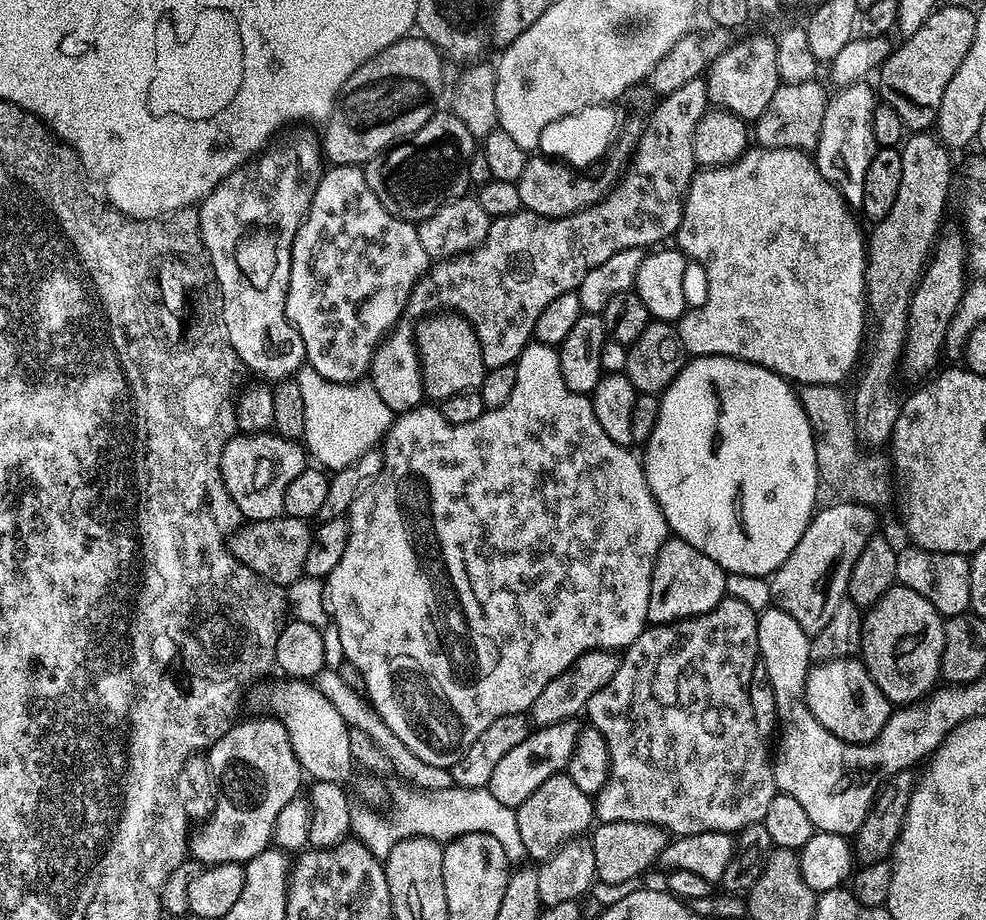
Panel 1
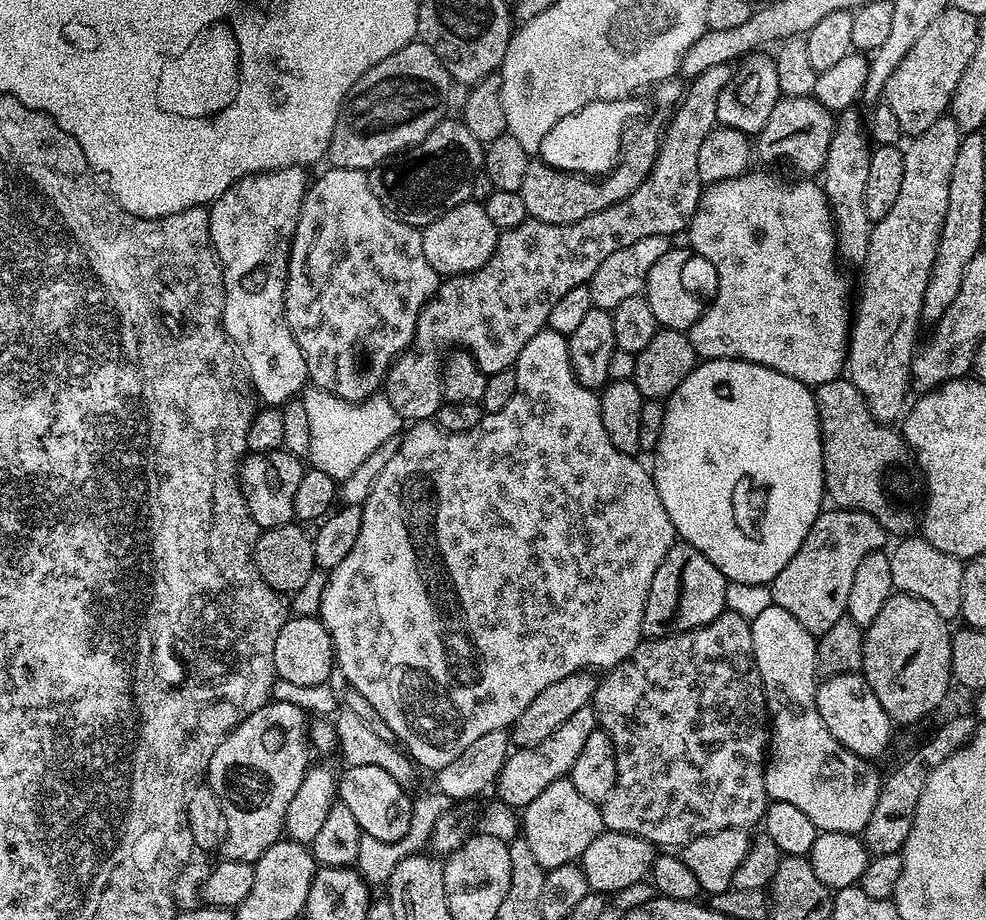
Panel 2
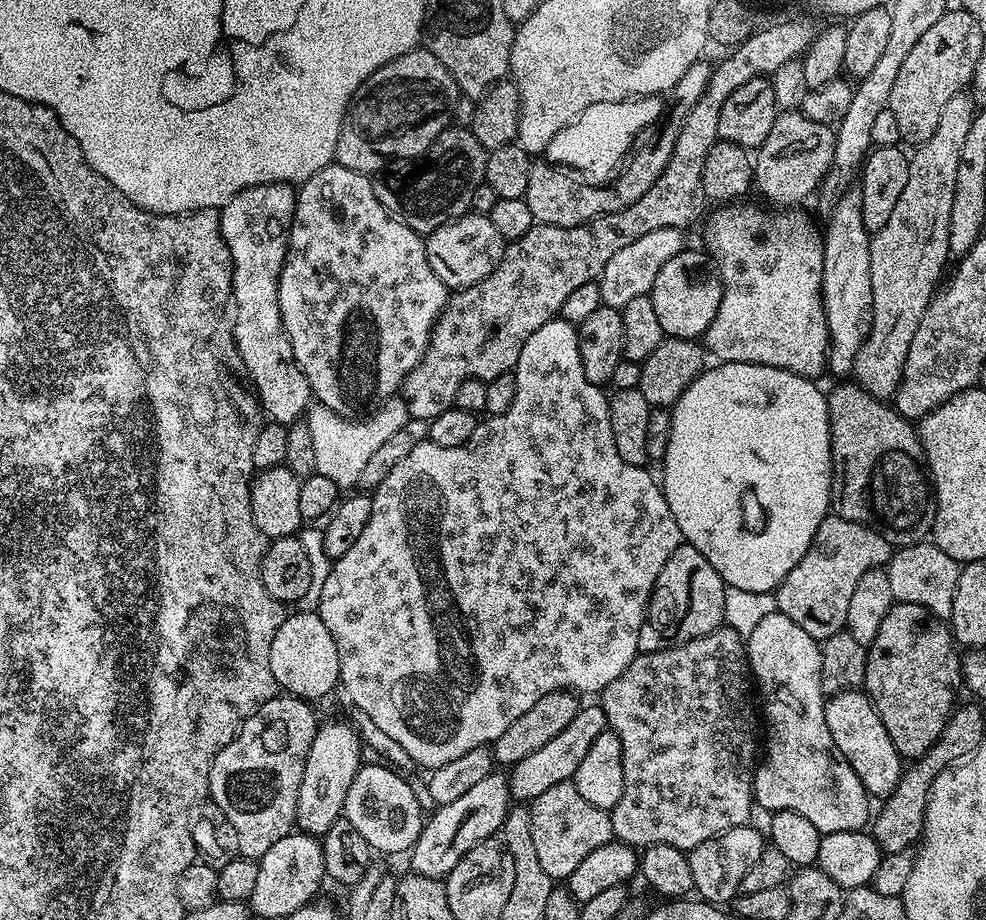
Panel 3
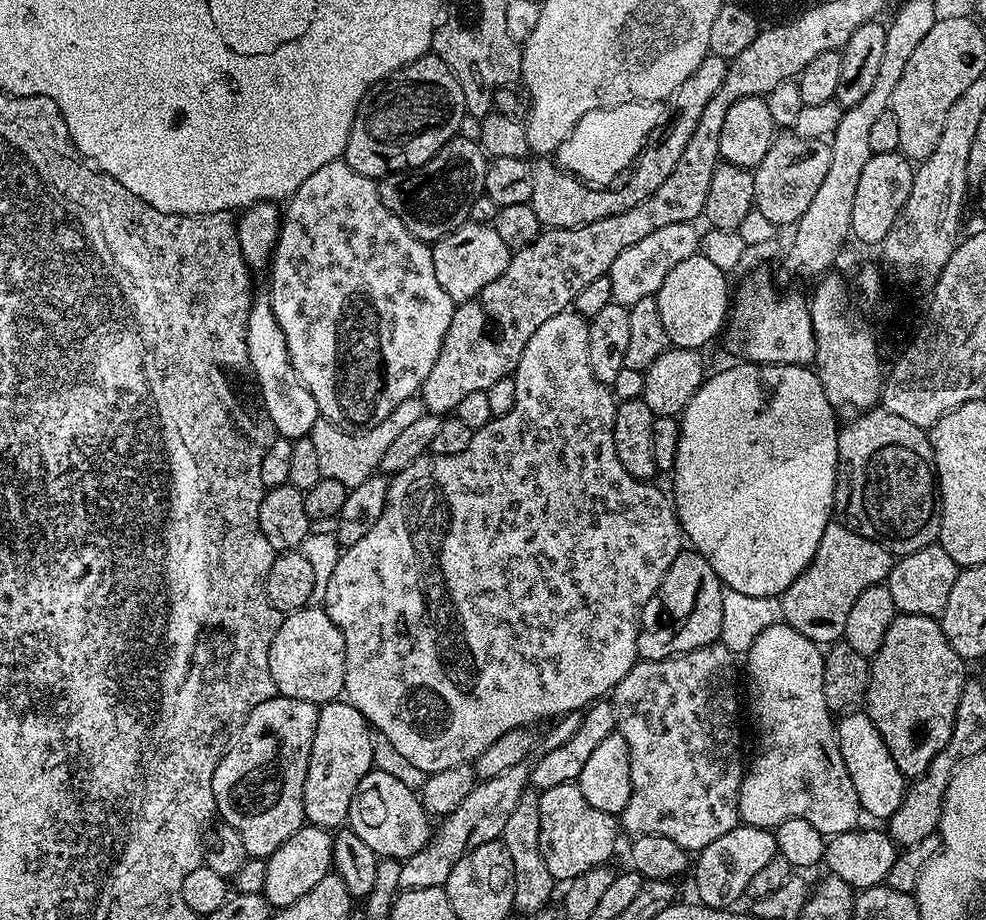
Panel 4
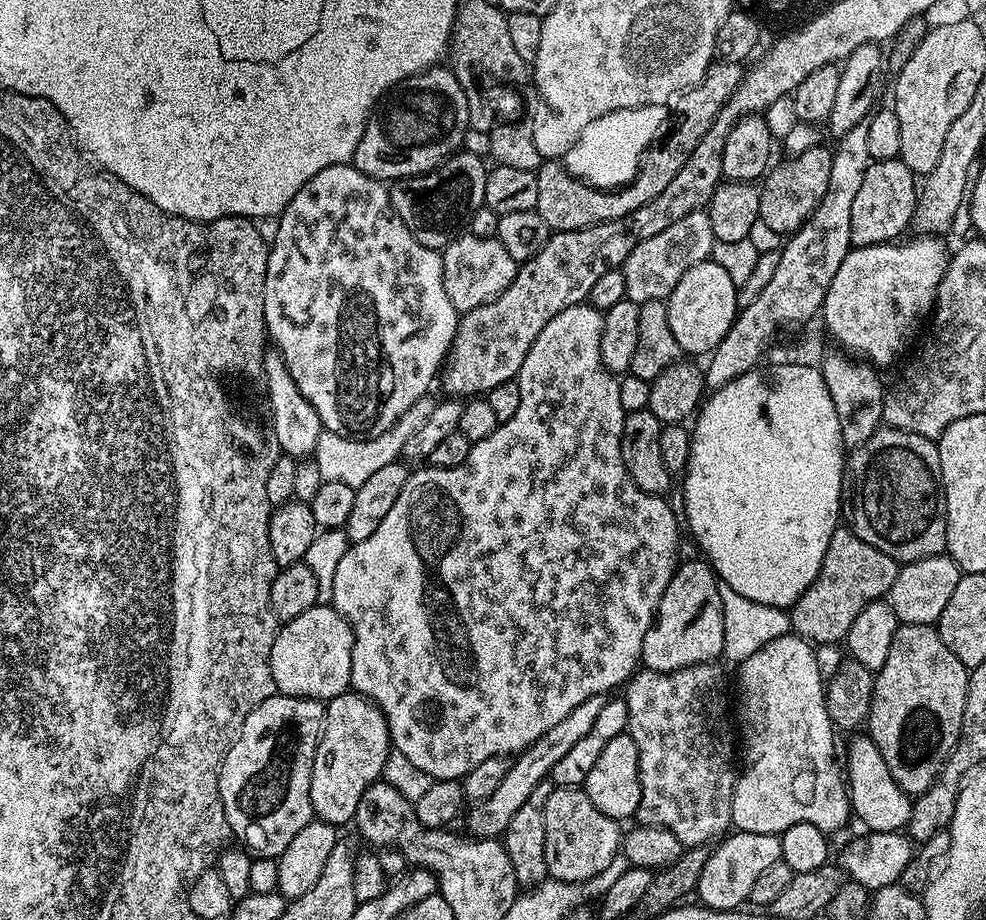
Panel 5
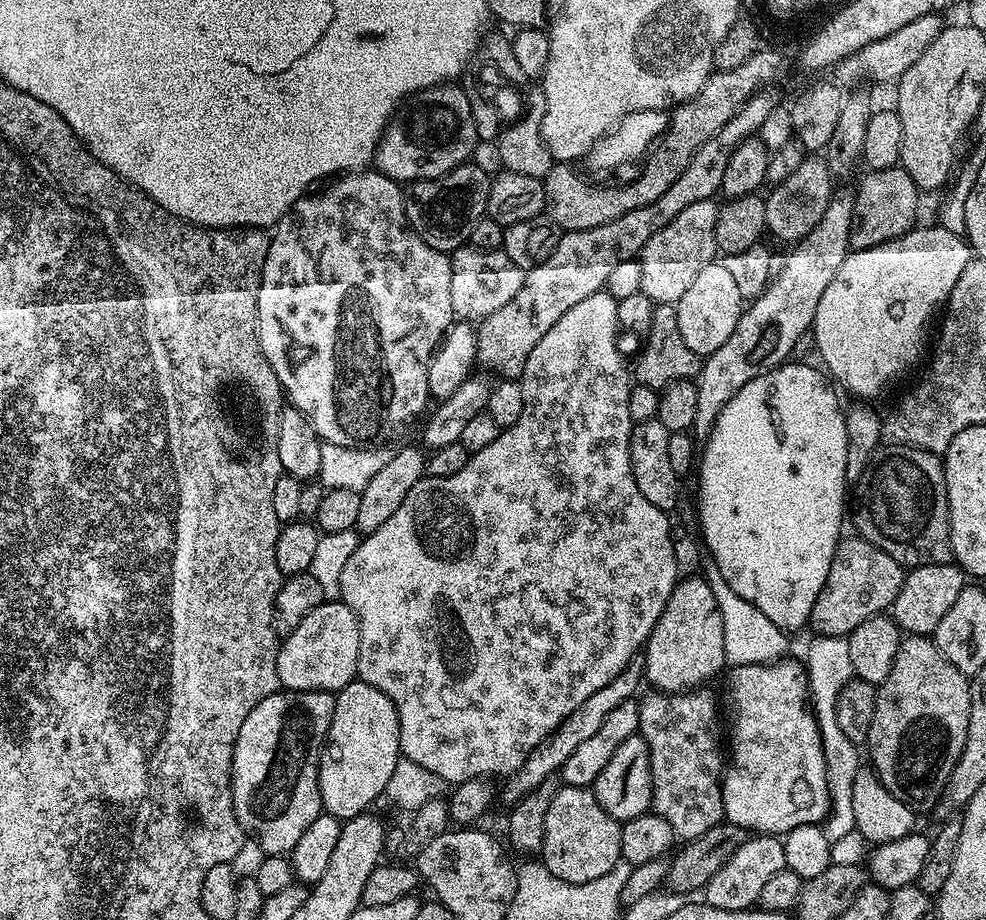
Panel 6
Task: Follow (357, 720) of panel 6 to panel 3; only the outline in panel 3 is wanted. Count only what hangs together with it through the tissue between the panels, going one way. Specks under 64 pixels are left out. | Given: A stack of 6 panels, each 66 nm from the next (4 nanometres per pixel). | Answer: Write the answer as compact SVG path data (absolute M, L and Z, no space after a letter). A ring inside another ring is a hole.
M347 719L332 720L319 725L310 754L306 758L306 770L302 774L302 786L298 790L296 828L310 836L322 838L334 822L341 819L350 782L362 765L360 733Z

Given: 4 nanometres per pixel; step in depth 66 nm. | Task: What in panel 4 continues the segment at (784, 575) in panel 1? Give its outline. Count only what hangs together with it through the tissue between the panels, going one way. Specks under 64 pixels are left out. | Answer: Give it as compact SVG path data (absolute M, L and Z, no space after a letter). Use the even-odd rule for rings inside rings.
M829 522L826 530L822 530L822 542L818 542L810 566L806 566L806 570L802 570L779 597L783 623L815 644L831 646L837 643L843 637L846 617L850 615L858 594L870 586L885 583L893 563L892 553L878 542L858 534L843 522Z

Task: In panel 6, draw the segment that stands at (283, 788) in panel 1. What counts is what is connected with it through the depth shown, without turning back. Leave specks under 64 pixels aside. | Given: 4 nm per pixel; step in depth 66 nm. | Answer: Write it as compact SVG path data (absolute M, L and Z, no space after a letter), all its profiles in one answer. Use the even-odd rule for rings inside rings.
M278 690L262 698L262 702L258 702L258 706L246 714L246 722L242 722L242 730L238 730L232 755L232 809L245 833L251 839L252 836L256 839L261 853L269 856L291 853L298 838L302 838L302 830L306 830L314 818L322 815L318 786L320 751L328 738L335 701L335 695L330 692Z

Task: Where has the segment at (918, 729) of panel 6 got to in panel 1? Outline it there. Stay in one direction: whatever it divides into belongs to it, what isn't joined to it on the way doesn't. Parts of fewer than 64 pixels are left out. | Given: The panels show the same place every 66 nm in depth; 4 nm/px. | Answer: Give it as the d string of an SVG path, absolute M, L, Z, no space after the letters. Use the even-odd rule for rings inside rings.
M895 583L863 613L863 618L859 655L878 690L893 706L923 700L941 679L945 617L922 594Z

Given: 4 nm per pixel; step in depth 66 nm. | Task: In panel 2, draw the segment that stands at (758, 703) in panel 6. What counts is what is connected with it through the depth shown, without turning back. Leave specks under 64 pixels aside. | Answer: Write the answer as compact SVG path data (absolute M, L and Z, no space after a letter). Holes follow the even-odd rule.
M771 604L766 610L750 620L752 625L752 645L754 646L754 662L758 666L758 674L764 687L764 706L768 710L770 721L770 739L766 749L764 765L764 781L769 801L790 802L790 806L798 806L810 822L820 832L863 833L866 822L870 822L870 814L874 810L874 802L878 802L878 794L882 787L881 773L848 772L850 754L826 730L822 718L816 709L816 686L818 669L816 667L816 641L794 614L782 610L782 606Z

